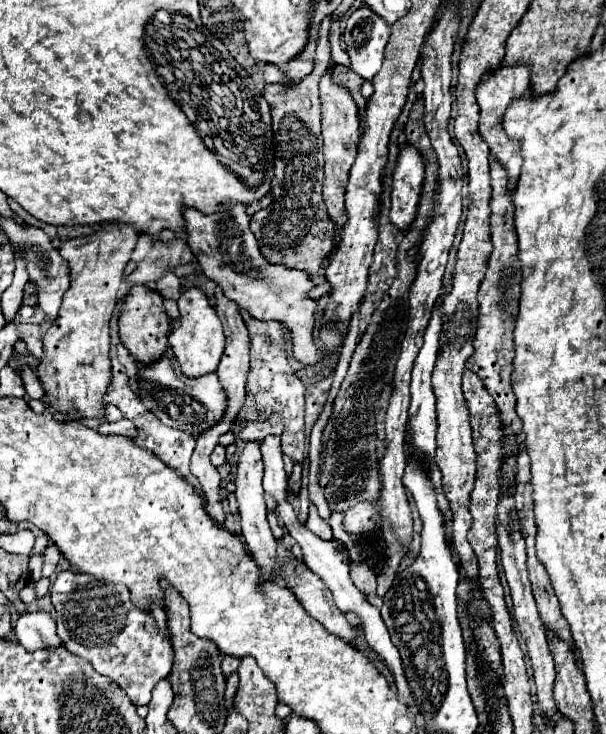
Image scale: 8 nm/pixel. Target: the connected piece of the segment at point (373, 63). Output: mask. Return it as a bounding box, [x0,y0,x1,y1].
[345,6,389,82]

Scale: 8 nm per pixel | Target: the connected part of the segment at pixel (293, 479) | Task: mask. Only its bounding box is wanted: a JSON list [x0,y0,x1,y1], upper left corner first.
[289,462,302,494]

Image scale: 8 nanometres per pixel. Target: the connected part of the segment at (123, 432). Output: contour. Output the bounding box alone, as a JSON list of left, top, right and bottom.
[97,418,137,438]

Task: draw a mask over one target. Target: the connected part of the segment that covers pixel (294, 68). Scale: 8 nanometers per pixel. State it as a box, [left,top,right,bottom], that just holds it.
[289,60,313,78]

